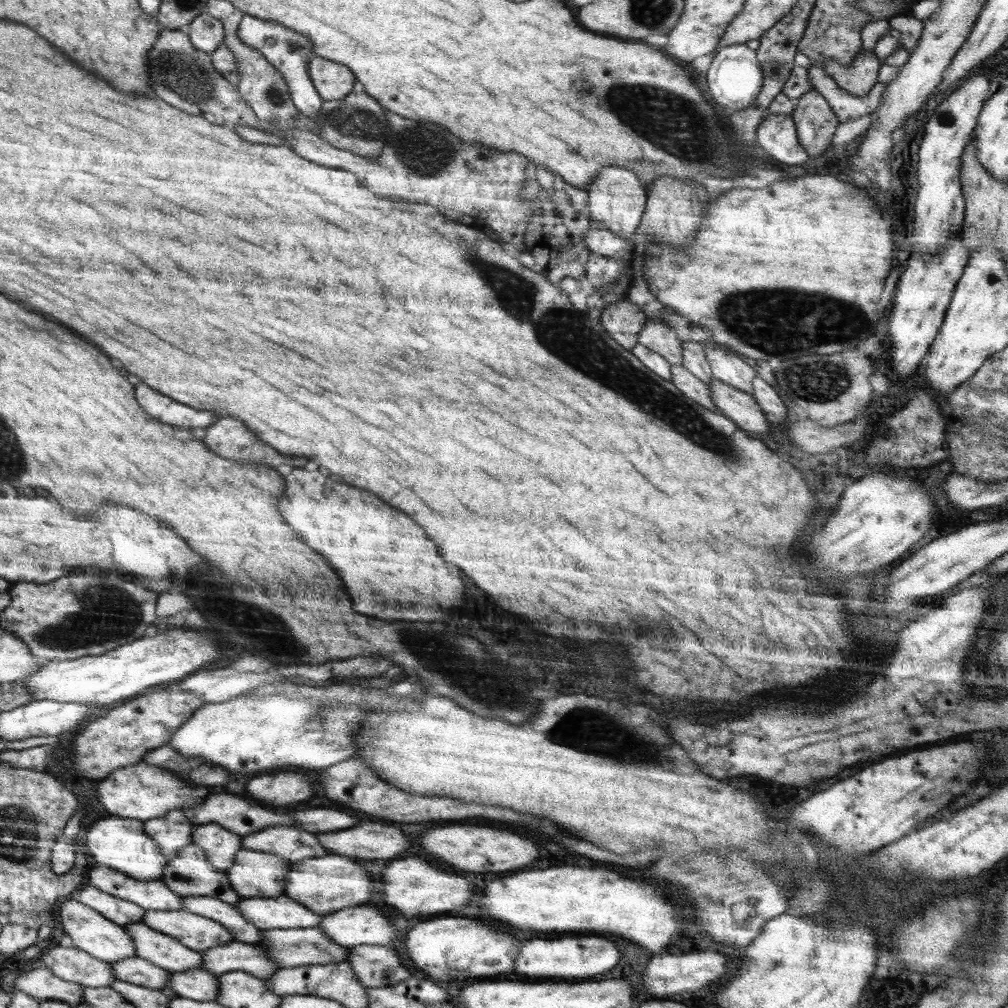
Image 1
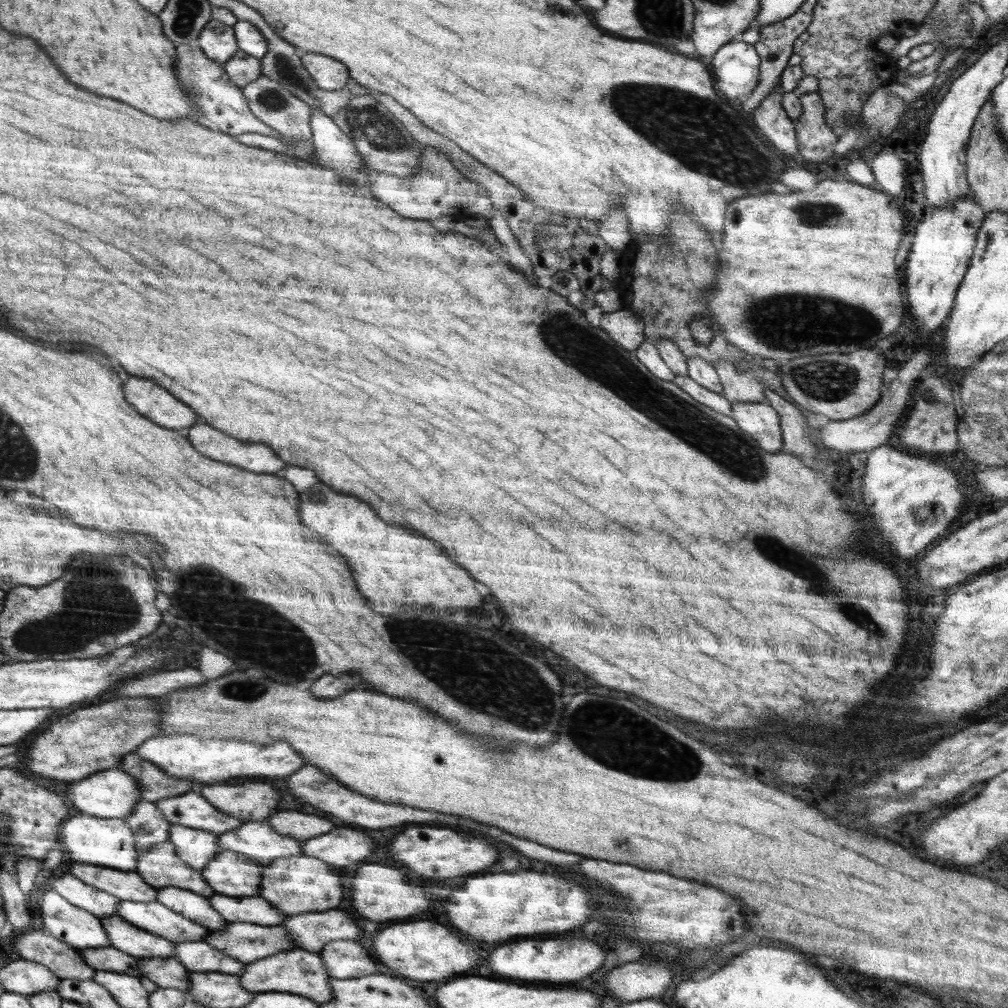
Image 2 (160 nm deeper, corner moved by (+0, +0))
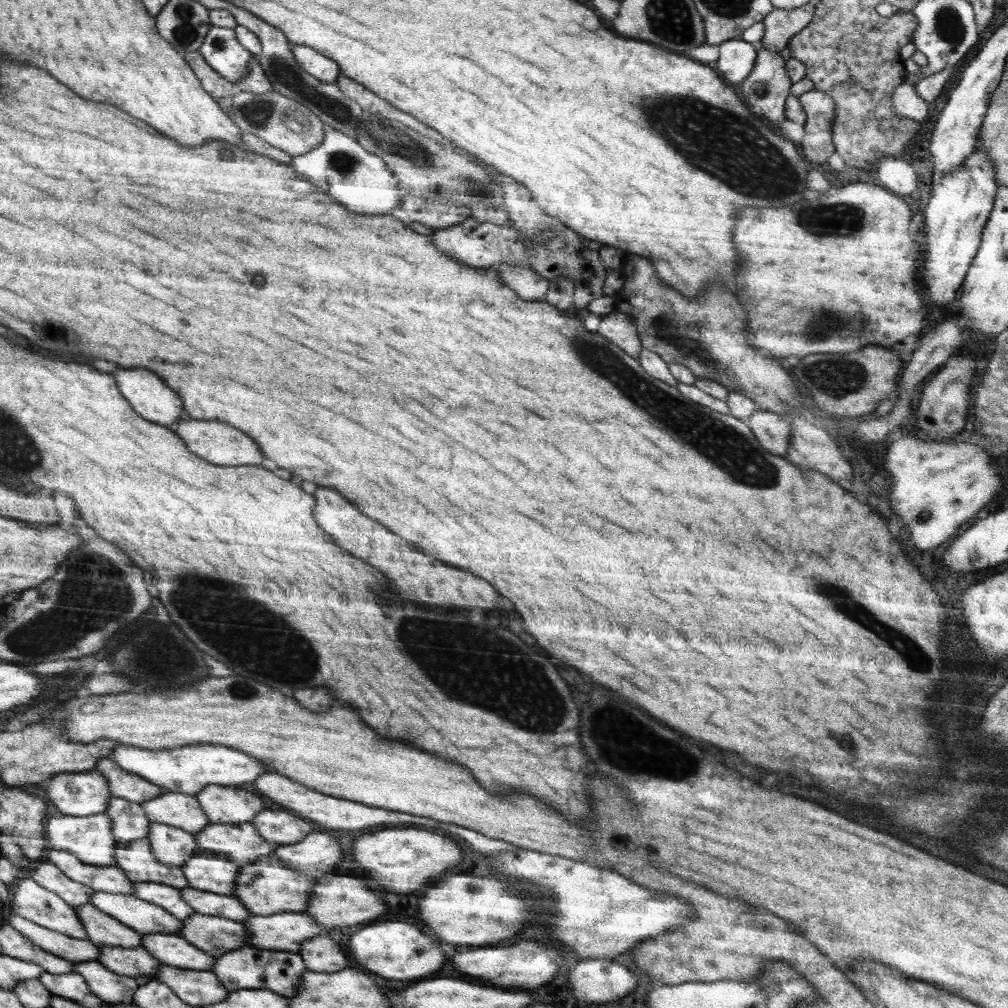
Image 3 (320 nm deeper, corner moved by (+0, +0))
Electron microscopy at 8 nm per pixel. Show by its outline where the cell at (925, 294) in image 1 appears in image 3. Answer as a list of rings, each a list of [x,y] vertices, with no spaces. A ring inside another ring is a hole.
[[[975,148],[954,172],[944,175],[934,185],[930,202],[924,210],[926,244],[922,278],[932,302],[950,302],[964,283],[966,273],[980,248],[982,233],[989,219],[995,194],[996,173],[989,158]]]

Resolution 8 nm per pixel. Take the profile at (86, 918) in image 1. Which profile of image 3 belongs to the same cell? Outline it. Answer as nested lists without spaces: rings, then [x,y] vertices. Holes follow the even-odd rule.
[[[30,877],[20,879],[15,884],[12,896],[9,905],[12,913],[66,936],[88,939],[86,927],[75,909]]]

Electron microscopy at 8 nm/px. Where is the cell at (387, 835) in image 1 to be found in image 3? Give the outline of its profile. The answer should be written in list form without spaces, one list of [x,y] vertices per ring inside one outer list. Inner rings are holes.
[[[312,832],[296,844],[280,844],[272,855],[290,865],[296,872],[319,878],[332,874],[335,870],[330,868],[338,864],[346,854],[340,848],[340,842],[330,834]]]

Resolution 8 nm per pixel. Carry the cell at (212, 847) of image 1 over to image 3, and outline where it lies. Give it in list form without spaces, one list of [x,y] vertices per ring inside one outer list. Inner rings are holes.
[[[155,823],[146,839],[151,842],[154,855],[164,864],[180,867],[201,853],[195,834],[171,825]]]

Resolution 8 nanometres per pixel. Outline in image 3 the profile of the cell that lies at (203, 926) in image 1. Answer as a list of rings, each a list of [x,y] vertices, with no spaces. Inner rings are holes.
[[[96,891],[92,893],[90,905],[142,934],[179,934],[184,928],[184,921],[173,913],[135,896]]]

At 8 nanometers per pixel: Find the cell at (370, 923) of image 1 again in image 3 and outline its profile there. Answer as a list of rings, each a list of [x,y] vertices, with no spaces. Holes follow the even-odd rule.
[[[283,912],[275,915],[252,915],[244,919],[247,932],[251,933],[251,946],[278,951],[299,952],[304,940],[330,934],[314,916],[304,912]]]

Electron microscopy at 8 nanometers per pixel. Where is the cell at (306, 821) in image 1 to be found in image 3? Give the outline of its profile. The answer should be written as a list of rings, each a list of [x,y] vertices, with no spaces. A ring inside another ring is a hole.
[[[272,809],[259,812],[252,818],[252,825],[256,826],[264,840],[282,845],[296,844],[314,830],[314,826],[296,818],[294,813]]]

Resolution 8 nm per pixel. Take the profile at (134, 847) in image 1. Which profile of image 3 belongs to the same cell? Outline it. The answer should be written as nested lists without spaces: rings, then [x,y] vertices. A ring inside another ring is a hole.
[[[54,812],[48,820],[48,840],[54,848],[74,854],[86,864],[108,866],[116,864],[116,848],[118,840],[115,836],[115,822],[110,816],[98,813],[88,816],[68,816]]]

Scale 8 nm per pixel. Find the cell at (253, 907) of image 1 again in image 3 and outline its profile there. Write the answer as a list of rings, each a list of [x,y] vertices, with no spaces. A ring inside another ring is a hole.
[[[184,887],[179,889],[182,900],[202,915],[219,916],[242,922],[250,919],[254,913],[244,905],[244,902],[234,896],[208,892],[204,889]]]

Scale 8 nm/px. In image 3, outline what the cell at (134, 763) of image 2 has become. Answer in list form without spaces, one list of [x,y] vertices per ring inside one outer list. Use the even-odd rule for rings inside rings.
[[[102,759],[94,770],[104,774],[108,782],[111,782],[113,797],[143,804],[166,793],[158,784],[152,784],[136,774],[120,769],[110,759]]]

